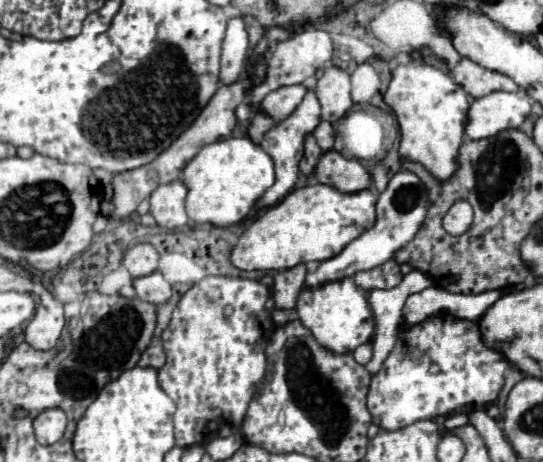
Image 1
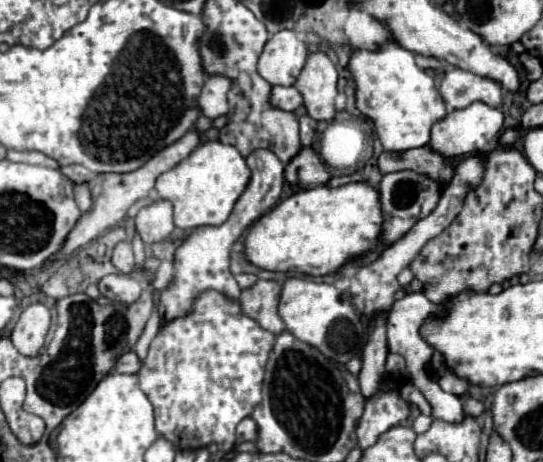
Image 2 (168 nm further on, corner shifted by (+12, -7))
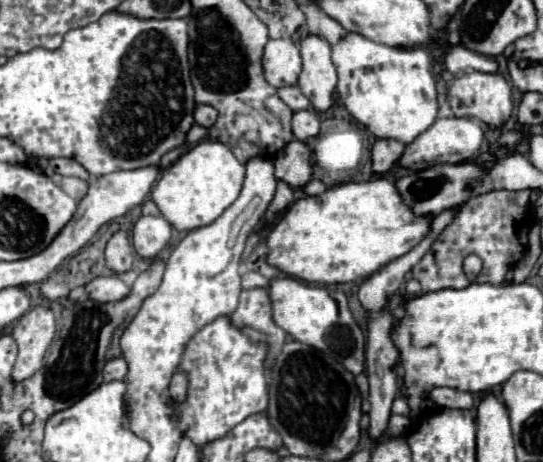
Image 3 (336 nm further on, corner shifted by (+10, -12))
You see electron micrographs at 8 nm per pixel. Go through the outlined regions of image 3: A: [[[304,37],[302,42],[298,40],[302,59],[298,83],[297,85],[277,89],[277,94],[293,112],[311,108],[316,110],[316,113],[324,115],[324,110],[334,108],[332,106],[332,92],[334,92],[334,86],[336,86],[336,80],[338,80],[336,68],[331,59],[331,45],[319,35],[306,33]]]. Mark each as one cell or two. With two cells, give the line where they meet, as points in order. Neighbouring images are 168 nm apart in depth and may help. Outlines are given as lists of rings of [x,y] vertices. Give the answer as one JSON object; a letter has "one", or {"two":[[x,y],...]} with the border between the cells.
{"A":{"two":[[297,84],[309,100],[310,107]]}}

